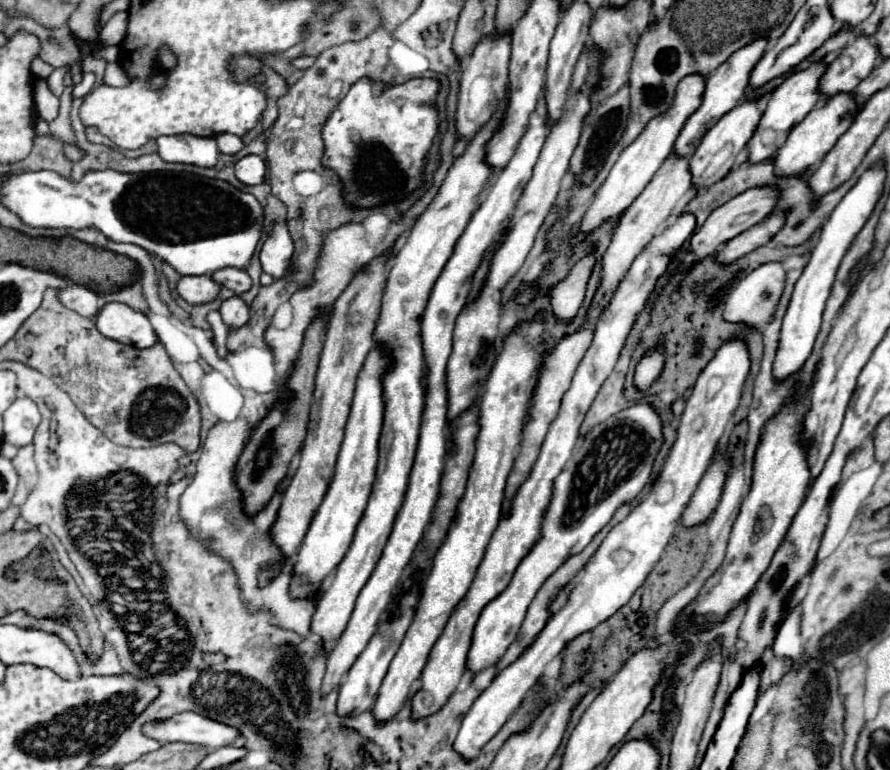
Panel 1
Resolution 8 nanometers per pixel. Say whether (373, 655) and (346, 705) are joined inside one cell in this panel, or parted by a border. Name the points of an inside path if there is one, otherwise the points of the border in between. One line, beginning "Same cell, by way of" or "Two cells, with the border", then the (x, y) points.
Same cell, by way of (360, 679)

